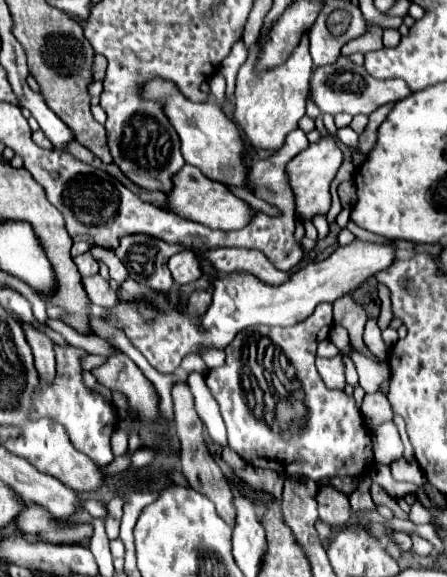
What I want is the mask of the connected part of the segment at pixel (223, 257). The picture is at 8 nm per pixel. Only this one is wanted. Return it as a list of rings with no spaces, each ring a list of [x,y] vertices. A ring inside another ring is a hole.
[[[215,248],[205,252],[205,256],[211,260],[211,264],[217,268],[221,276],[233,274],[233,272],[249,272],[257,276],[265,284],[283,284],[289,280],[289,272],[277,270],[263,252],[253,248]]]

